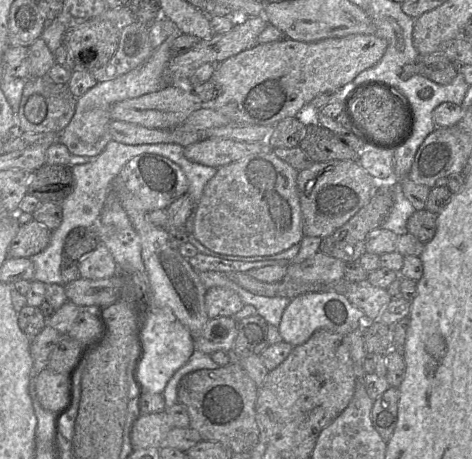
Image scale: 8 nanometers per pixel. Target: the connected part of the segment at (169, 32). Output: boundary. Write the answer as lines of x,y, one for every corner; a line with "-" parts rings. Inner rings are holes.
160,16
159,18
154,20
149,26
149,31
150,31
149,37
150,37
150,43
151,43
151,55
146,60
145,63
143,63
138,68
136,68
136,69
134,69
134,70
132,70
132,71
130,71
124,75
121,75
115,79
108,80
105,82
98,82
94,87
89,89
83,96
81,96
77,99
76,110
75,110
73,118
71,119
70,123
59,133
59,141
68,148
69,152
72,155
87,156
87,157
94,157
95,156
96,157
104,150
106,145
112,140
112,137
111,137
111,134
109,131
109,125
112,121
112,119
110,117
110,108
113,104
120,102
120,101
123,101
123,100
126,100
126,99
137,98
137,97
140,97
140,96
148,94
148,93
156,92
156,91
162,89
163,87
165,87
167,85
173,85
173,84
165,84
164,83
163,72
164,72
169,60
171,59
171,51
170,51
171,44
181,34
181,31
173,21
171,21
170,19
168,19
164,16

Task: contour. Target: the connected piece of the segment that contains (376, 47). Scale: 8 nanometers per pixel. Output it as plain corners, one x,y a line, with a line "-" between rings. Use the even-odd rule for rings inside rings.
352,34
315,42
284,38
269,43
258,43
219,64
210,79
218,88
217,96
210,106
226,116
230,122
274,127
283,119
296,118
300,110
316,96
353,81
360,72
372,67
381,59
387,46
387,40
376,34

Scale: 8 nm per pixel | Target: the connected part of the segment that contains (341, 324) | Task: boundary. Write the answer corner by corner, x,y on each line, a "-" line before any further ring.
336,291
310,292
301,294
290,301
283,312
278,330
283,341
295,347
307,342
319,330
326,329
347,335
362,328
367,322
364,312
353,305
345,295

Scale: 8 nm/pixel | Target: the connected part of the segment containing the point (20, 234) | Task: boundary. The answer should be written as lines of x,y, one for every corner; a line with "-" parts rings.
32,221
20,225
15,237
12,239
8,254
12,258
30,258
48,247
52,231

